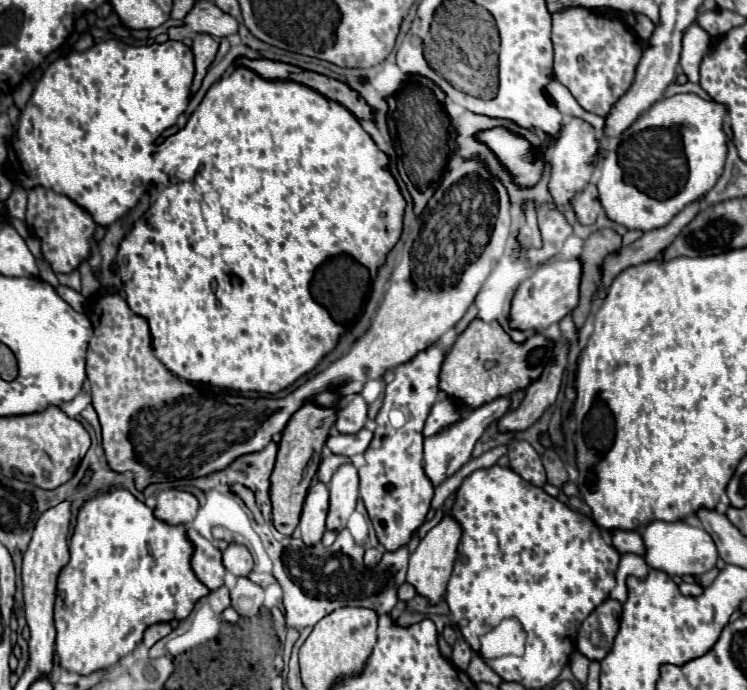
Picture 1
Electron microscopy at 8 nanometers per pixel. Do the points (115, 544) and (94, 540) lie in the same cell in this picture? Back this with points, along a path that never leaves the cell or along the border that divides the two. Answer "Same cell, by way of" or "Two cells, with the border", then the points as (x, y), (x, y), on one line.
Same cell, by way of (111, 534)

